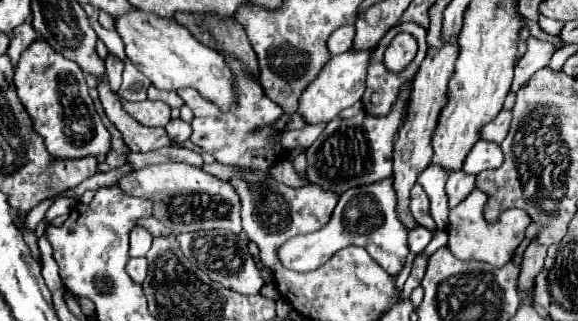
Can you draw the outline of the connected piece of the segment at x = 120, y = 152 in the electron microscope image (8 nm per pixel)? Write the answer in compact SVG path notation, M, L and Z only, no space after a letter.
M96 99L96 111L102 117L104 127L111 134L111 149L108 155L106 155L106 161L100 163L100 171L108 171L108 169L114 169L114 167L122 167L126 163L126 159L128 159L130 149L126 149L126 143L124 143L121 133L110 122L110 119L106 117L106 113L104 113L104 109L102 109L102 105L100 105L98 99Z

